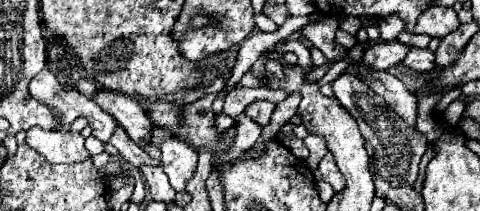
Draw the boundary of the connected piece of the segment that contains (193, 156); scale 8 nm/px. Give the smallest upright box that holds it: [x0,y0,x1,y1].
[160,138,198,192]

